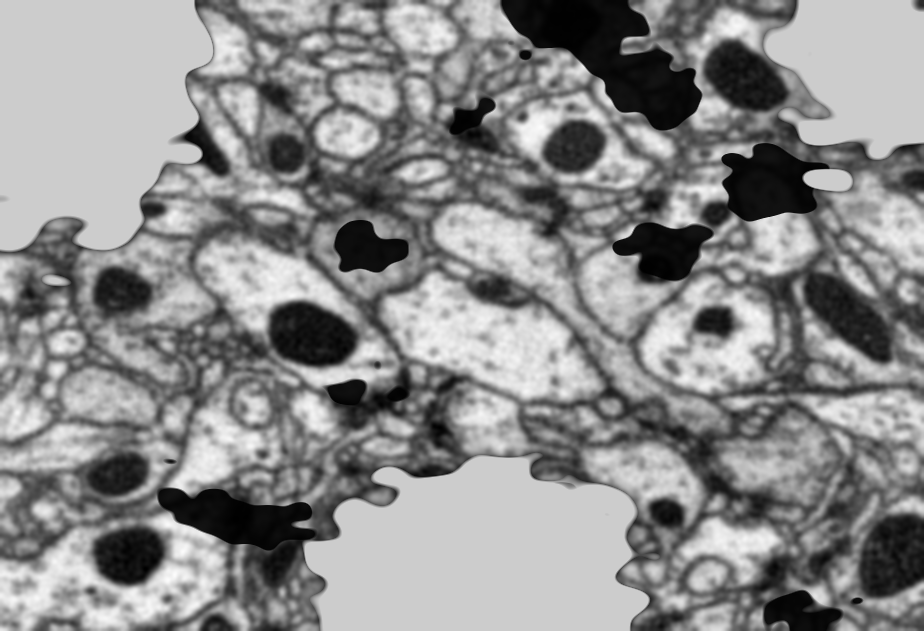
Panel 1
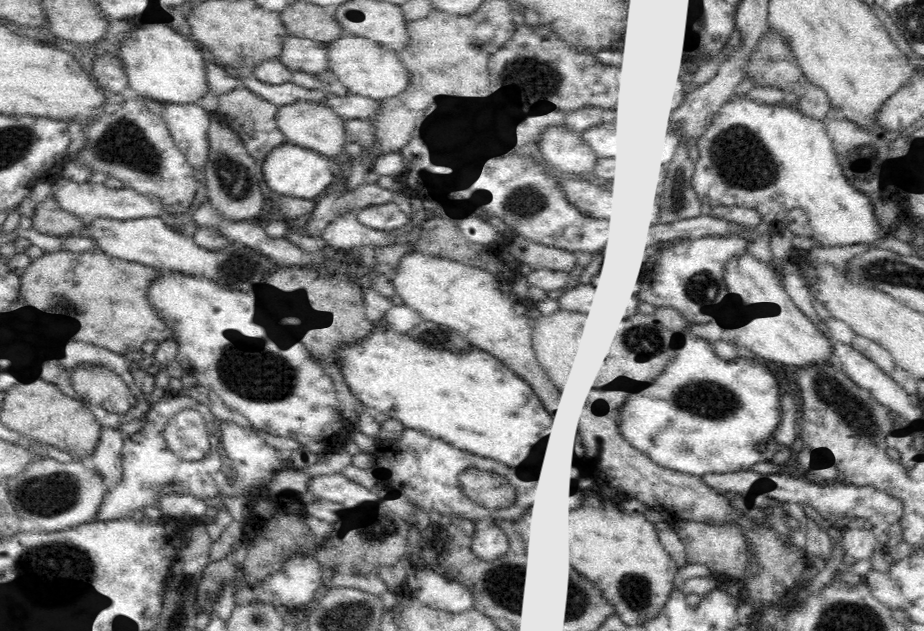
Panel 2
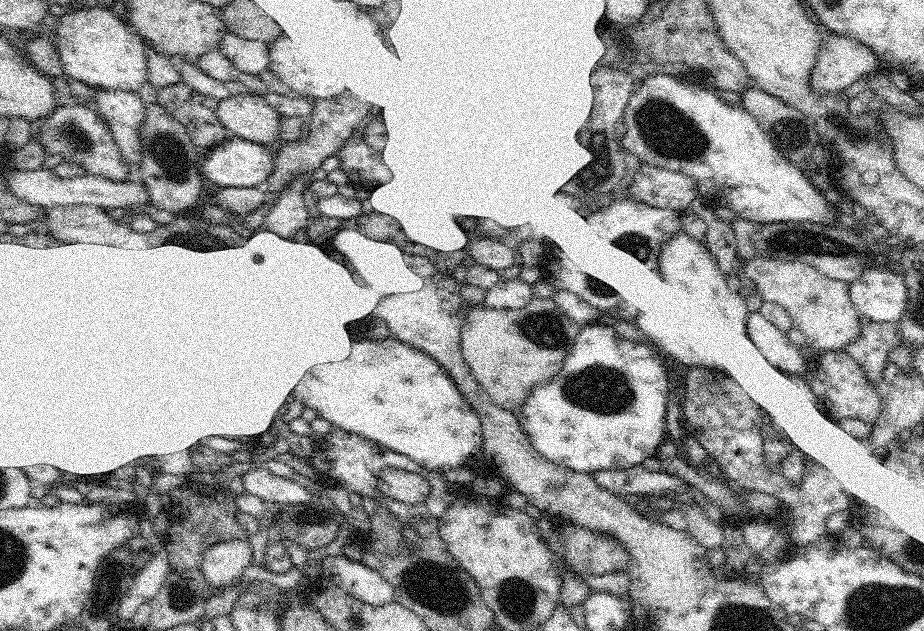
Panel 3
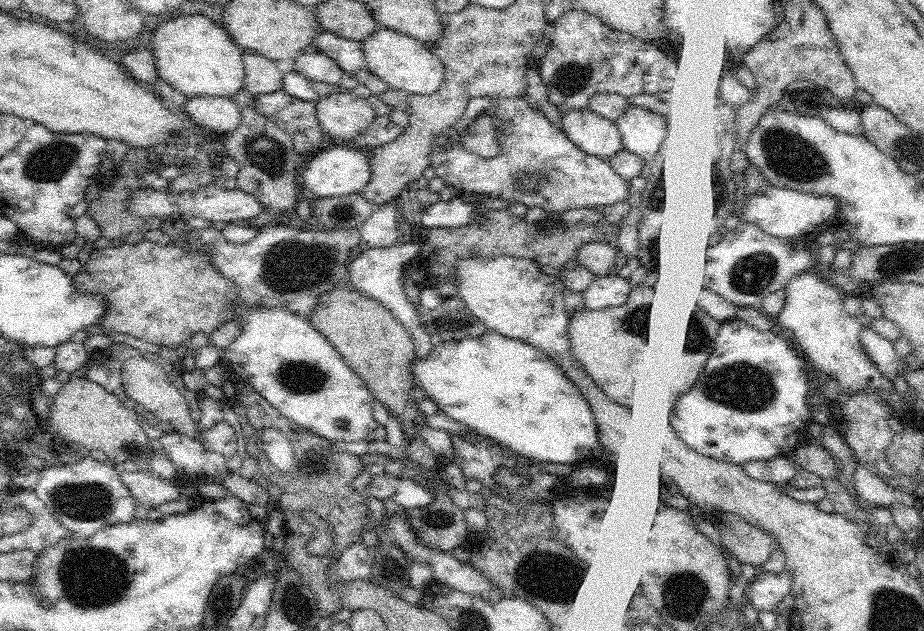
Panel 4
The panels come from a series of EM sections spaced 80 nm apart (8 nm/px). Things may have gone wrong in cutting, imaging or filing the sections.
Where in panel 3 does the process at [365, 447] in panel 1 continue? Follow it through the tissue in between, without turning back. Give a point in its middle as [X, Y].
[260, 483]

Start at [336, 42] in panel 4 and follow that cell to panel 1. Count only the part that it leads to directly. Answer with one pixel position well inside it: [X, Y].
[349, 16]

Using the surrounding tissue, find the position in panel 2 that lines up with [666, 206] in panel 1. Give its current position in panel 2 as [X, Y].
[654, 279]

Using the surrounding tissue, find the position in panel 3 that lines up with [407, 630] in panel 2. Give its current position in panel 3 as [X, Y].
[328, 620]

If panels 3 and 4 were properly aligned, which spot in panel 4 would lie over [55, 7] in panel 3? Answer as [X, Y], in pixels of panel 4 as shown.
[158, 24]

